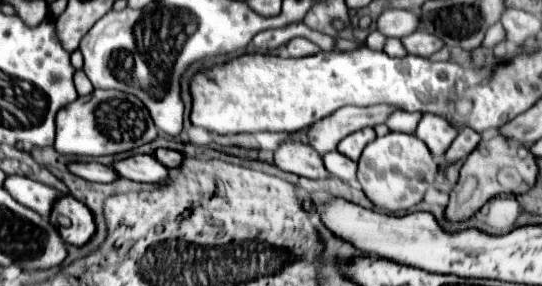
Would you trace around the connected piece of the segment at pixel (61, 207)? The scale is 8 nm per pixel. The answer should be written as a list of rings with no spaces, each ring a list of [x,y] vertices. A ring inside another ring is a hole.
[[[61,195],[55,203],[53,203],[53,209],[51,209],[51,223],[57,227],[59,235],[63,237],[65,243],[69,245],[85,245],[91,235],[95,233],[95,223],[93,223],[93,215],[89,215],[89,209],[73,199],[71,195]],[[59,215],[65,215],[71,219],[71,225],[69,227],[61,227],[57,223],[57,217]]]

